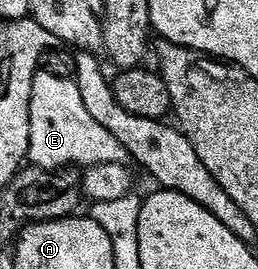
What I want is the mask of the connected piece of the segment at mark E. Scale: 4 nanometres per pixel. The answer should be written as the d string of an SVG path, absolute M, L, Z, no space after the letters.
M39 70L30 95L29 163L35 168L91 168L94 164L121 164L127 159L124 148L88 114L75 81L61 80L46 70Z

